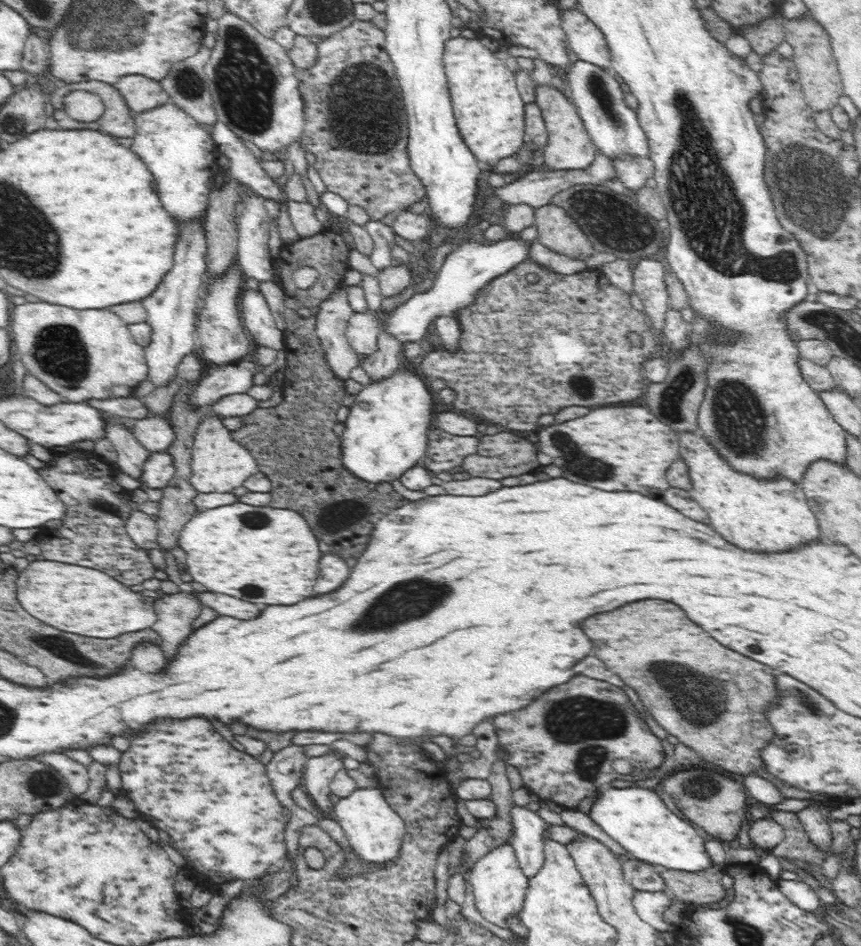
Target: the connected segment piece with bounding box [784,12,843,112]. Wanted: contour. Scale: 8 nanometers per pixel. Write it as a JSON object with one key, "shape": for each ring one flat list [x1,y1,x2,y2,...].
{"shape":[[806,12,804,18,798,18,798,20,792,18,792,20,784,22,784,38,794,50,794,55,790,60,794,60,794,66,798,68,806,104,813,112,830,111,837,104,843,90,840,74,836,68,836,60,832,58,832,52,830,52,828,34,822,32,822,28,816,26,816,22,812,20,809,12]]}

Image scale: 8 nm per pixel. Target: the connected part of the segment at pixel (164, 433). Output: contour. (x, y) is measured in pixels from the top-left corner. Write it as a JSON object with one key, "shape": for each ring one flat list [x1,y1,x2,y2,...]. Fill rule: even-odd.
{"shape":[[168,414,162,416,149,415,131,421,134,439,150,453,166,451,176,439,174,428,167,416]]}

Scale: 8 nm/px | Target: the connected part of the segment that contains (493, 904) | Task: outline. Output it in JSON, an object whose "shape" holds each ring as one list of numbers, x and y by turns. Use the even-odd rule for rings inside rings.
{"shape":[[509,843,486,853,472,866,468,882,472,885,475,906,483,919,500,928,508,929,509,919,521,915,529,879,520,868,513,846]]}

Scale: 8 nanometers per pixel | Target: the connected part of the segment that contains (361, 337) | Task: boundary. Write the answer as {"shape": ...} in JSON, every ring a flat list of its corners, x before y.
{"shape":[[367,310,362,313,353,312,348,319,345,335,358,356,367,356,377,351,379,335,379,324,375,317,377,314,376,310]]}

